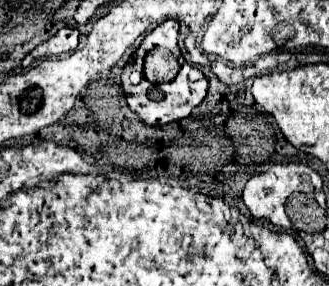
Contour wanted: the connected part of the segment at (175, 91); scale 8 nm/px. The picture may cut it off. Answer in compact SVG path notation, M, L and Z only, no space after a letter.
M181 65L179 73L175 75L175 79L161 83L159 85L163 97L159 101L153 101L149 97L141 97L141 99L133 99L131 93L127 95L127 105L131 107L133 113L137 113L137 117L147 123L147 125L163 125L163 123L171 123L171 121L179 121L187 115L191 115L191 111L205 99L207 95L207 77L193 65Z

